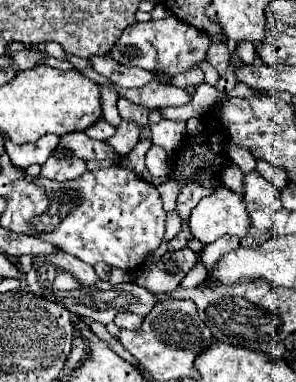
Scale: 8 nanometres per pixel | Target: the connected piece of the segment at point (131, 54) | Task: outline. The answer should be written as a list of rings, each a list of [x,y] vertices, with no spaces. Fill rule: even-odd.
[[[169,16],[163,20],[149,20],[149,22],[137,22],[129,28],[125,28],[125,32],[121,34],[121,38],[117,40],[117,44],[111,48],[109,56],[113,60],[117,60],[121,66],[137,66],[137,68],[145,68],[151,72],[165,72],[169,76],[187,72],[195,66],[199,66],[201,62],[205,62],[205,52],[211,46],[211,38],[203,32],[199,32],[197,28],[185,24],[183,20]]]

